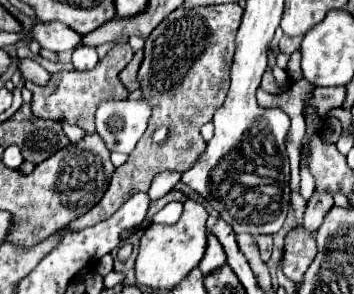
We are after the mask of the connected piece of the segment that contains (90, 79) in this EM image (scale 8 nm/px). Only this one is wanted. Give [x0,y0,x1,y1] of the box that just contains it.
[25,42,134,134]

